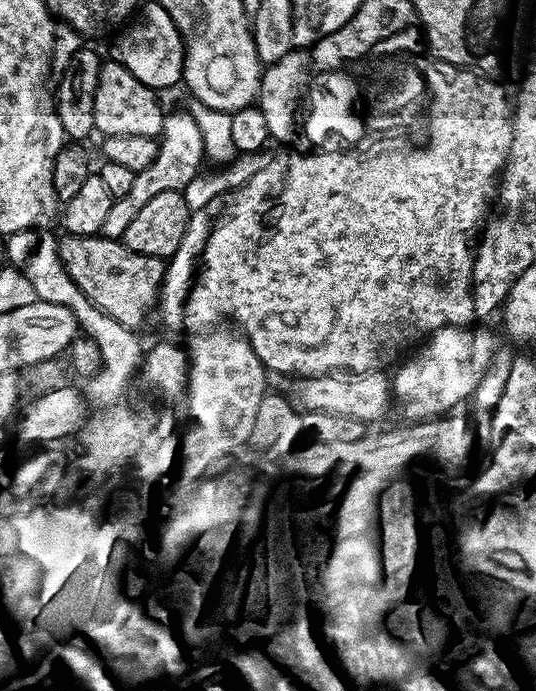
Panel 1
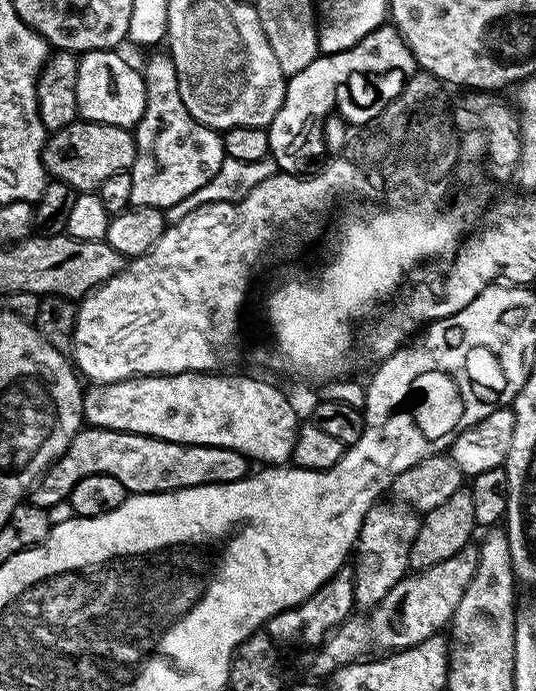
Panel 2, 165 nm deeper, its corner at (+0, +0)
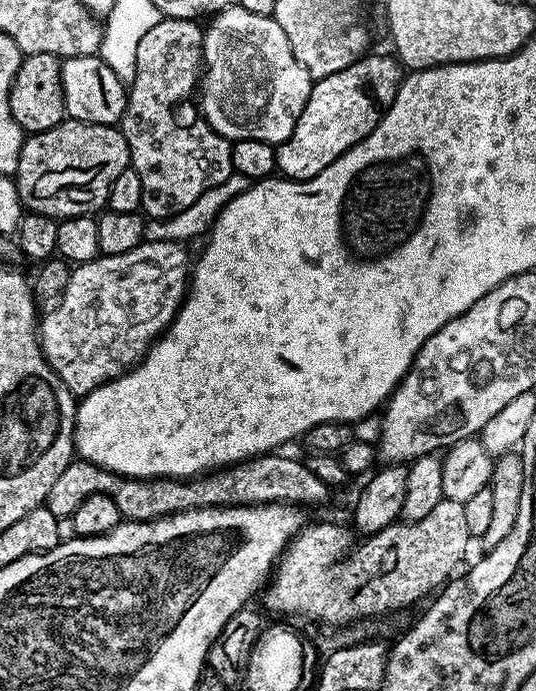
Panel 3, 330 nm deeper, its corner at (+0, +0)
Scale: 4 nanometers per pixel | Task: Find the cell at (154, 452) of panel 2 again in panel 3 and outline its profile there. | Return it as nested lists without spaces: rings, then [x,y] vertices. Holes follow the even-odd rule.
[[[284,454],[255,456],[229,468],[187,480],[135,480],[133,476],[119,476],[88,460],[76,458],[66,466],[66,470],[62,470],[62,474],[58,474],[54,486],[50,486],[46,506],[56,517],[71,516],[82,502],[86,502],[86,498],[106,494],[114,498],[114,506],[118,506],[125,521],[157,520],[195,508],[233,508],[239,504],[320,504],[330,495],[328,484],[311,472],[303,459],[280,455]]]

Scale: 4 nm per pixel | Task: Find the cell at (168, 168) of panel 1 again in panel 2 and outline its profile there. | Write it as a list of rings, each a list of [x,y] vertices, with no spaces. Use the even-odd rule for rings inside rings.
[[[156,51],[160,52],[154,53],[142,67],[146,110],[134,129],[136,157],[130,169],[130,205],[167,210],[170,206],[178,206],[182,198],[190,198],[194,190],[202,190],[202,186],[218,174],[226,157],[223,135],[217,129],[198,122],[190,110],[186,110],[172,57],[167,51]]]

